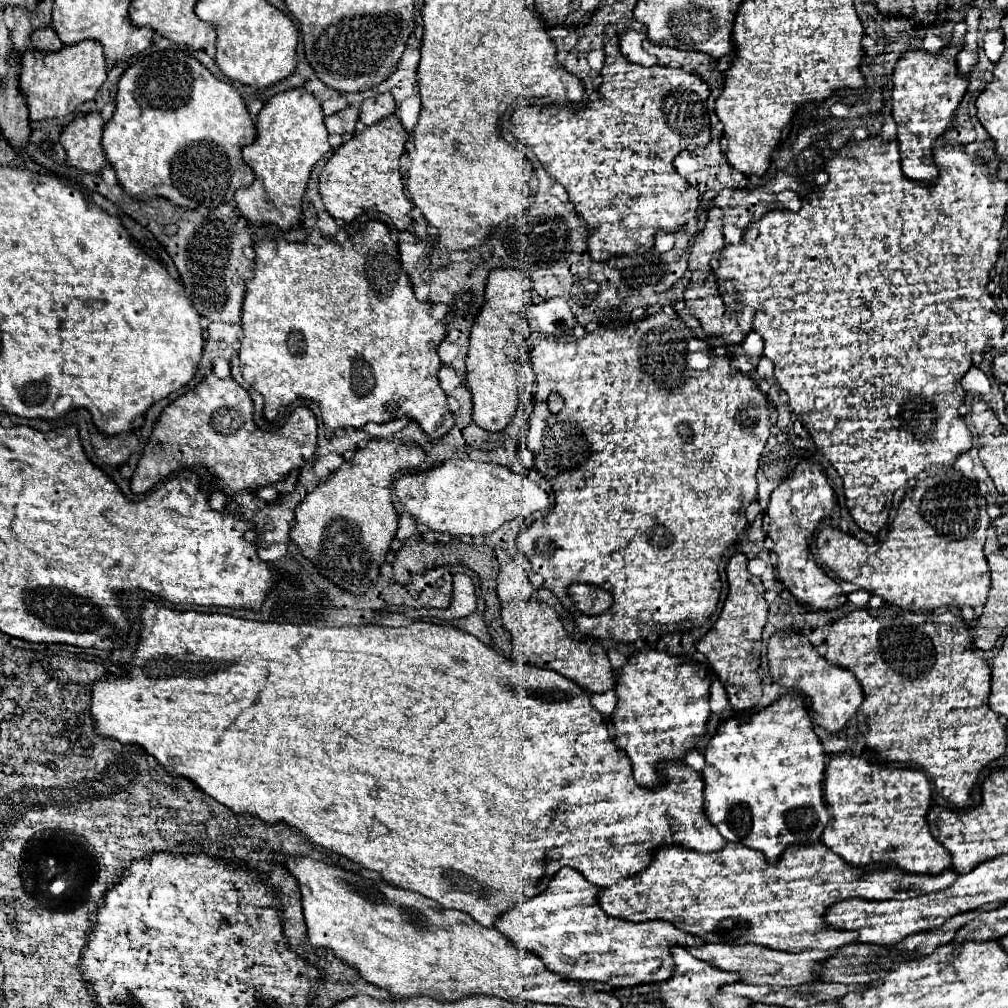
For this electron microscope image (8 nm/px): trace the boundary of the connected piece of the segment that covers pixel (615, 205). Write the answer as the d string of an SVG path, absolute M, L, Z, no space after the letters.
M609 25L605 29L605 65L601 69L601 87L597 91L597 99L591 101L585 109L577 111L577 113L567 113L567 111L561 111L561 107L557 111L549 111L547 105L525 105L525 107L519 107L515 113L513 113L513 119L511 119L511 133L521 139L523 143L533 143L531 145L531 151L535 153L535 157L539 159L539 163L543 165L543 169L557 181L565 187L567 195L569 195L569 201L575 205L575 211L579 213L579 217L585 221L587 225L587 231L589 231L589 255L593 261L609 261L609 257L613 255L627 255L627 253L635 253L639 251L641 247L645 249L653 249L655 245L655 235L659 231L665 231L665 233L673 233L681 227L687 225L689 219L695 219L697 217L697 207L699 207L699 191L695 187L691 187L673 167L673 159L685 151L685 149L691 149L691 147L697 147L697 145L709 145L711 143L711 123L709 123L709 113L707 113L707 97L709 97L709 87L707 83L697 77L695 73L685 73L681 69L669 69L669 67L661 67L661 65L653 65L653 67L641 67L641 65L635 65L631 61L627 61L621 51L619 51L619 37L617 37L617 29L613 25Z

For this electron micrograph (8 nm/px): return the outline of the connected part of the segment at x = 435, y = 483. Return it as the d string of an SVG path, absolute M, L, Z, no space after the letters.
M461 459L445 461L441 467L427 469L427 471L415 473L415 475L401 475L395 481L395 493L397 493L399 501L405 505L405 511L415 521L429 527L435 533L447 533L451 537L463 537L463 535L485 537L521 515L525 519L531 519L537 515L543 517L551 507L549 495L541 487L537 487L533 481L529 481L527 477L513 473L495 463L477 463L477 461L461 461Z

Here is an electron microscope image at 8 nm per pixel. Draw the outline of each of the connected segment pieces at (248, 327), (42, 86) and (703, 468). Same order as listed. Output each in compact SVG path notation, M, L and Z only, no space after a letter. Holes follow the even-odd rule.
M367 223L365 229L361 229L359 233L355 233L353 237L349 237L343 245L321 237L321 233L317 229L313 229L309 233L309 237L303 243L287 243L285 239L255 239L255 275L253 279L247 281L247 295L245 295L245 303L243 303L243 339L241 339L241 351L239 351L239 361L241 361L241 373L243 379L257 391L263 395L265 399L265 417L269 421L273 421L277 415L283 413L283 409L295 401L295 399L311 399L319 405L321 413L323 413L323 425L325 425L325 433L327 437L333 437L333 433L337 429L363 429L367 423L387 423L387 421L395 421L395 419L413 419L421 425L421 429L433 437L439 439L443 437L451 427L453 427L453 413L447 407L447 395L443 393L443 389L439 387L439 367L441 367L441 359L437 355L437 347L445 337L445 325L443 319L435 315L435 305L431 303L421 303L415 299L413 289L409 285L407 275L401 269L401 261L399 261L399 251L397 251L397 243L391 239L391 233L387 229L385 223Z
M81 41L73 47L63 47L57 53L41 55L39 51L27 51L21 57L21 73L19 73L19 89L27 99L29 121L43 119L61 119L73 113L81 103L91 101L99 87L107 79L103 49L97 41Z
M665 313L647 315L641 321L633 321L619 329L601 327L587 337L581 339L549 339L541 341L541 419L531 419L529 429L529 449L535 455L535 469L551 483L555 493L553 511L547 513L543 519L535 521L533 525L525 527L517 535L517 549L525 553L531 561L531 569L543 575L549 591L557 595L563 607L571 613L575 627L579 633L595 639L613 639L617 643L635 643L639 639L647 639L649 635L665 635L675 631L691 631L709 621L715 613L719 595L721 595L721 581L719 581L719 561L729 545L737 541L741 531L747 527L745 509L757 497L757 465L763 453L763 447L769 439L769 401L757 389L757 385L745 377L739 369L729 367L729 357L713 355L711 365L705 371L691 369L687 365L687 355L695 351L709 351L709 345L691 335L689 327L679 321L677 317L667 317ZM551 393L559 393L565 399L565 407L559 413L551 413L547 407L547 399ZM573 583L589 583L597 585L613 595L613 605L599 617L583 617L575 615L575 607L569 599L569 585Z

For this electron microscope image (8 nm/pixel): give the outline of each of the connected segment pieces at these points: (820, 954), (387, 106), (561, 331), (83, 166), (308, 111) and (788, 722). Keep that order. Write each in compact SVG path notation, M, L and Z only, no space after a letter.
M701 945L701 947L689 947L689 953L699 957L701 961L707 961L715 965L717 969L725 969L729 973L741 973L743 983L753 985L801 985L811 983L817 979L815 965L823 959L835 955L835 951L801 951L801 953L785 953L761 945Z
M383 93L383 95L377 95L373 99L365 99L361 103L361 117L359 117L359 121L365 127L371 127L373 123L377 123L377 121L393 115L395 109L397 109L397 105L395 105L393 95Z
M553 297L541 305L529 305L527 319L531 323L531 329L541 331L543 335L573 335L575 315L571 313L567 301L561 297Z
M99 113L75 117L61 133L61 143L67 153L67 165L85 173L99 173L107 165L101 147L103 119Z
M291 89L285 93L277 93L267 101L267 105L257 115L257 135L251 145L243 149L243 161L253 169L255 181L235 193L235 205L239 215L253 225L277 225L281 231L289 231L299 223L301 205L303 205L303 193L311 175L311 169L319 159L323 159L329 153L329 133L323 123L323 111L319 101L305 89Z
M785 695L755 713L747 723L735 719L723 721L705 749L705 763L701 773L705 783L705 813L727 841L761 851L767 863L777 863L791 845L813 845L821 841L821 833L829 821L823 799L825 751L813 733L813 723L801 697Z

